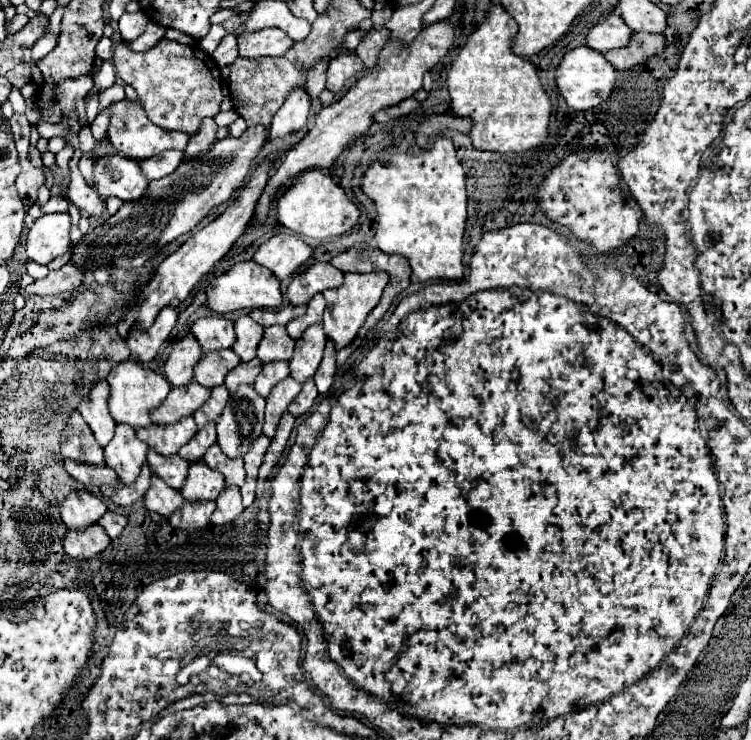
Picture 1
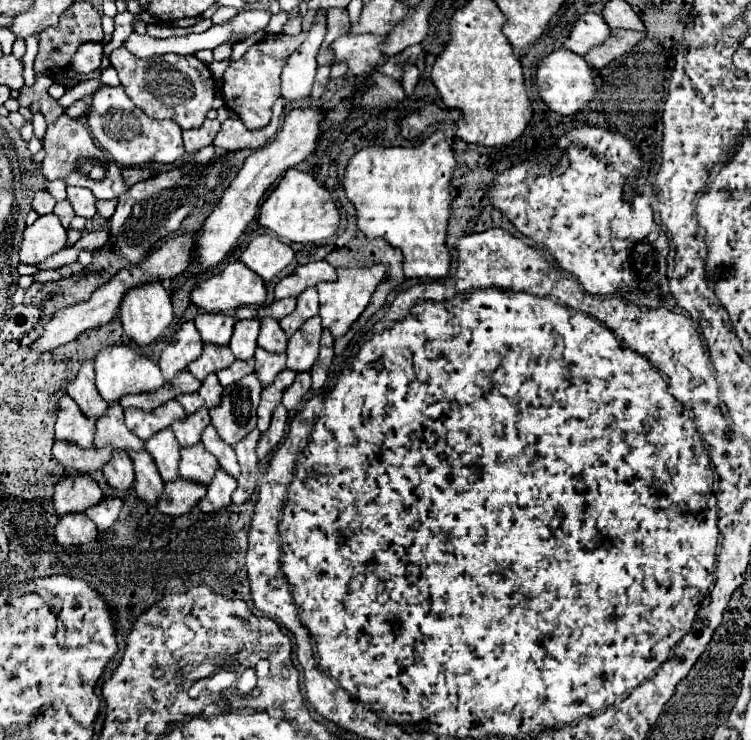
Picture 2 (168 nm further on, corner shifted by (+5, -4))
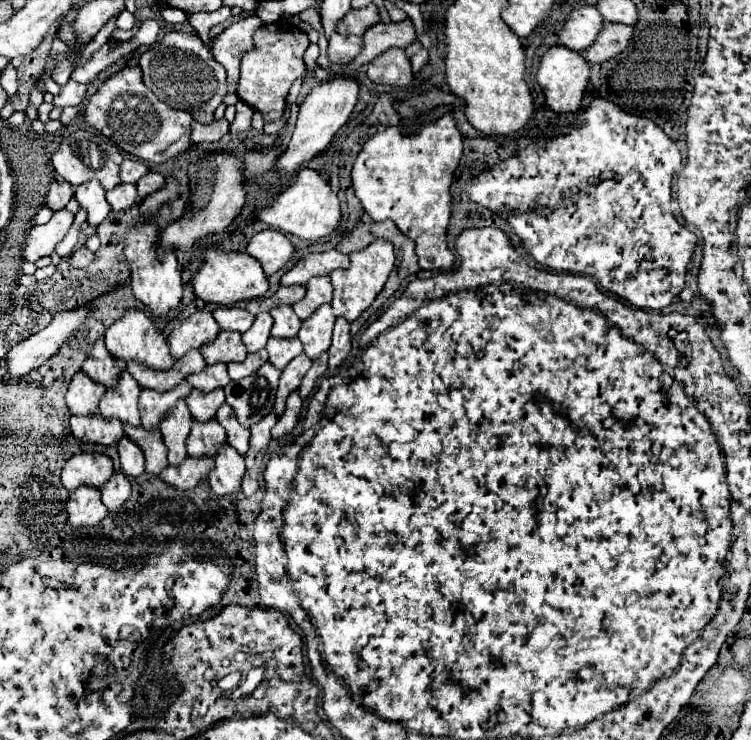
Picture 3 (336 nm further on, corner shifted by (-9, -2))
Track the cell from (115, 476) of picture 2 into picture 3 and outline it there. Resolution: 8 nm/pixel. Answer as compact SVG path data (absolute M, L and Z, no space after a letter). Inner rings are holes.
M122 438L118 442L118 454L120 454L122 472L126 476L140 476L140 474L144 474L144 454L132 440Z

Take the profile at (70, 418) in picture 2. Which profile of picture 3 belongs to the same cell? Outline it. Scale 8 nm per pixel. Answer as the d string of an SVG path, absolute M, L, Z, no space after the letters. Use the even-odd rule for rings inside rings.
M78 372L66 392L66 404L70 414L74 416L94 416L98 412L98 404L106 394L104 386L96 386L84 372Z

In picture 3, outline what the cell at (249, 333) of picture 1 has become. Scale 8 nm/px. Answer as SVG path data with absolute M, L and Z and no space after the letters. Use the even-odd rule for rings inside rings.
M268 312L258 314L252 328L242 334L242 340L244 340L250 354L258 352L258 350L262 350L266 346L268 338L270 338L270 330L272 330L272 316Z

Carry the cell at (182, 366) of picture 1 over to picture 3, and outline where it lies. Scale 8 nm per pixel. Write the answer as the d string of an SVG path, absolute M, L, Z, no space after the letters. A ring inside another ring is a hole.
M194 312L184 324L180 324L168 338L170 354L180 360L188 350L200 350L220 334L220 328L210 312Z

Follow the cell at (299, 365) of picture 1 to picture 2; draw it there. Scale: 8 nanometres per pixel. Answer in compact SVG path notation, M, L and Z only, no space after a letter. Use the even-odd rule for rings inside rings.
M312 316L310 320L306 320L306 324L302 324L302 328L298 328L298 332L294 332L294 336L290 336L288 340L288 368L294 372L304 372L310 370L312 364L318 358L318 342L320 342L320 316Z

